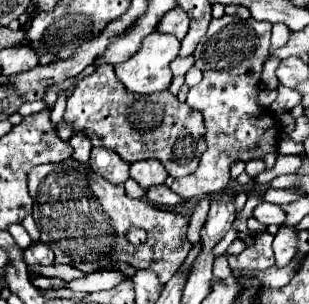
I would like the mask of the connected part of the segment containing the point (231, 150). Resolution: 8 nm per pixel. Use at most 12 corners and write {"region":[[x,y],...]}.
{"region":[[211,20],[195,50],[207,152],[171,190],[223,190],[235,160],[277,152],[257,104],[271,24]]}

